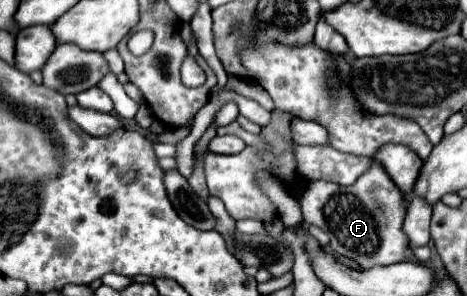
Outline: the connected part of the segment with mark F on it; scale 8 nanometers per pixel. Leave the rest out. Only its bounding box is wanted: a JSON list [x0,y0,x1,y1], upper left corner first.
[301,163,407,269]

